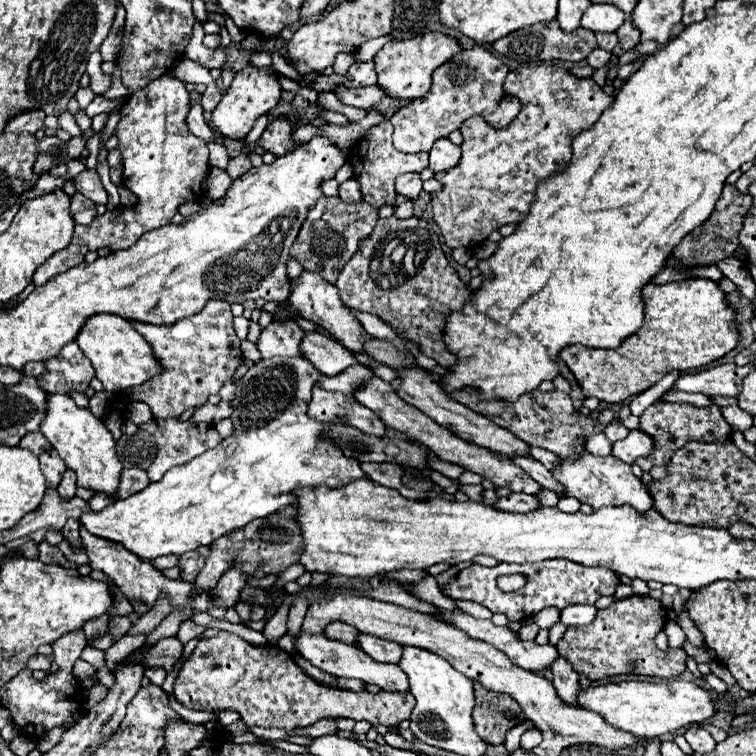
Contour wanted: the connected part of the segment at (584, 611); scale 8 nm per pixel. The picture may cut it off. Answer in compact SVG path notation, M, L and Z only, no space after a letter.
M568 606L564 608L564 612L560 614L560 620L566 626L576 626L576 624L588 624L592 618L596 616L596 606Z

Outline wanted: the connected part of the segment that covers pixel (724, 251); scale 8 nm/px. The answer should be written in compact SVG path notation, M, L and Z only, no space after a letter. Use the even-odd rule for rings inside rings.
M726 184L720 200L716 202L716 208L714 208L712 216L704 224L700 224L698 228L694 228L688 236L682 238L682 242L674 250L674 256L680 262L684 262L686 266L710 266L710 264L716 264L722 258L732 256L736 252L736 248L740 246L736 232L740 232L744 216L748 214L750 206L752 206L750 194L738 192L734 184Z

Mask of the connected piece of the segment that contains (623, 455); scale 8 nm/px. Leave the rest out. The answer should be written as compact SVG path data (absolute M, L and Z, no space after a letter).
M636 428L636 430L630 430L630 434L624 440L614 442L612 454L616 458L624 460L626 464L634 464L636 458L652 454L654 448L656 448L656 442L652 440L652 436L640 428Z

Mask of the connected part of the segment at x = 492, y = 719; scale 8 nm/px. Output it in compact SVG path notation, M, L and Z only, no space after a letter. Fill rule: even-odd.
M474 686L474 690L476 690L474 728L478 736L490 744L504 742L506 732L516 724L514 720L506 718L504 712L516 712L520 720L524 718L524 714L506 696L496 696L496 692L488 692L486 688L480 688L480 686Z

